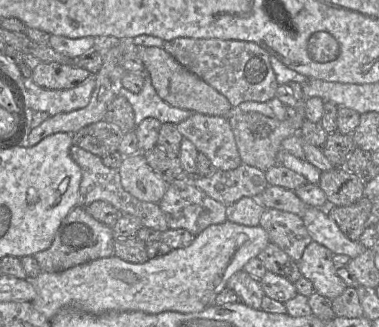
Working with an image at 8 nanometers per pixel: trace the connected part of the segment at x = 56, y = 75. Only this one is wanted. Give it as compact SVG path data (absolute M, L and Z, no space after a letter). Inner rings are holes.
M41 62L32 70L31 79L45 89L65 90L79 86L92 76L95 75L71 63Z

